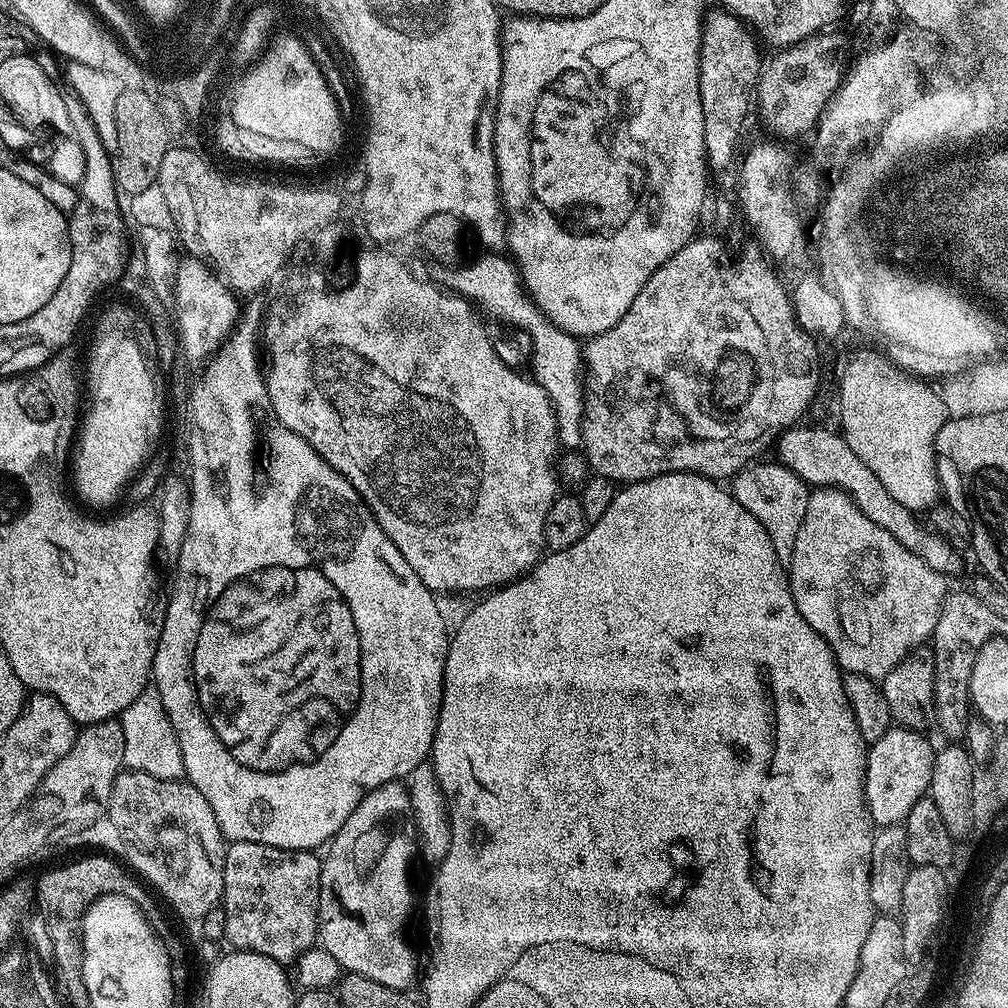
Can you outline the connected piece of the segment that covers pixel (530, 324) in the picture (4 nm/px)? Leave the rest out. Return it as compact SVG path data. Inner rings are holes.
M498 254L491 259L486 259L482 265L478 266L476 273L456 283L462 292L466 290L474 292L476 300L486 303L495 316L504 320L511 320L515 326L521 324L521 327L527 327L532 332L533 339L536 341L536 376L539 377L544 387L552 393L552 399L557 402L556 409L559 409L558 424L556 425L556 438L559 447L564 450L579 449L582 444L581 424L584 418L584 389L580 377L581 345L578 343L577 337L552 326L547 319L538 319L540 321L538 322L530 316L534 310L522 291L519 273L514 269L513 261L501 255ZM495 276L504 282L491 286L489 280L494 279Z

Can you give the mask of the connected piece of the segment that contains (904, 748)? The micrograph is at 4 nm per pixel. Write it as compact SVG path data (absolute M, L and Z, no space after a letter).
M893 726L867 749L864 800L868 804L873 825L889 828L891 824L903 824L910 810L914 810L914 802L929 795L936 752L924 735L923 731L915 728Z

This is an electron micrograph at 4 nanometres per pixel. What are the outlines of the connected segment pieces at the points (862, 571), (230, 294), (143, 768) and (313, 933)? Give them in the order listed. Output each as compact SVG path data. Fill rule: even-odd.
M813 487L809 491L806 518L802 518L802 526L798 526L798 538L794 541L794 554L792 559L787 561L786 571L788 586L792 589L792 599L798 606L798 614L802 614L802 618L806 618L806 622L810 622L810 626L814 626L817 634L832 647L832 653L836 655L836 663L844 672L869 676L874 681L879 681L886 674L890 674L890 670L894 670L894 666L898 666L898 662L902 662L904 656L921 647L931 637L934 626L938 626L938 614L942 610L942 602L950 591L949 581L945 576L938 574L938 570L930 570L930 566L926 566L926 562L922 562L918 554L910 554L910 550L906 550L906 546L898 542L898 538L882 530L882 526L870 522L870 518L866 518L866 514L858 510L852 497L841 488Z
M187 258L175 265L174 281L176 294L174 301L180 305L180 319L184 330L184 346L190 356L201 357L204 361L215 357L221 351L222 345L232 336L239 321L242 304L239 304L237 293L205 261L199 258Z
M149 686L126 706L119 717L124 739L124 768L142 774L154 774L154 778L163 780L179 780L184 776L182 750L178 746L178 738L170 726L170 718L166 714L166 706L162 706L162 694L158 694L155 686Z
M232 842L227 845L224 854L224 894L222 897L222 932L228 935L233 949L254 954L266 954L266 958L274 958L279 964L288 966L300 959L304 952L308 952L317 943L318 925L320 922L320 866L321 857L315 851L295 852L282 850L278 846L266 846L258 842Z

